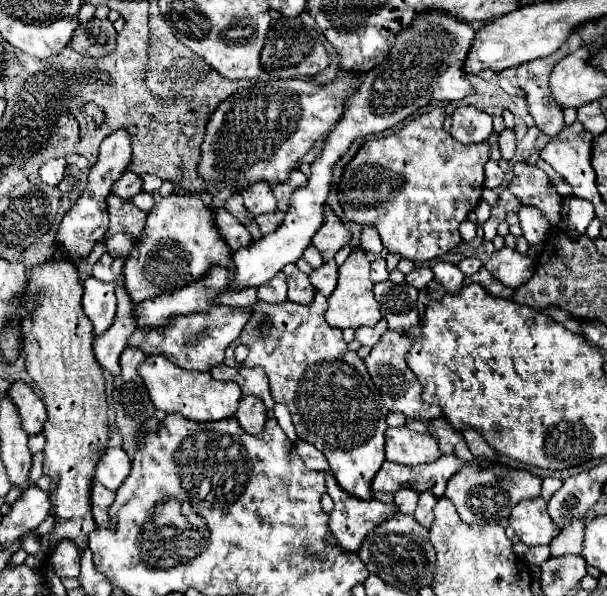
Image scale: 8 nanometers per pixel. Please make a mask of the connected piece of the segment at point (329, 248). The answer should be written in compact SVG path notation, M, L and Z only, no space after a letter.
M325 208L325 216L325 224L313 236L313 246L323 254L323 260L331 260L341 246L349 244L353 232L337 218L331 208Z

